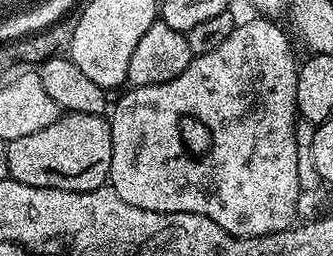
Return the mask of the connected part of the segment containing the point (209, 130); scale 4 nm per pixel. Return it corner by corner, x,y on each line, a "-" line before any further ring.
266,16
251,17
255,18
249,19
248,22
240,21
233,28
233,32
229,32
228,38
219,47
213,48
213,52
194,55
189,68
185,68
181,76
173,76
173,80
165,84
128,89
129,92
124,98
119,98
116,102
114,99
109,110
113,136
113,160
109,185
117,192
117,196
121,196
121,200
125,200
125,204
133,208
145,208
149,212
185,212
205,216
213,220
213,224
225,228
225,232
236,234
238,238
256,238
273,232
281,232
296,221
295,209
298,208
299,197
301,197
297,180
297,136
295,135
299,66
297,58
295,62
294,52
291,51
292,39
288,31
278,21

